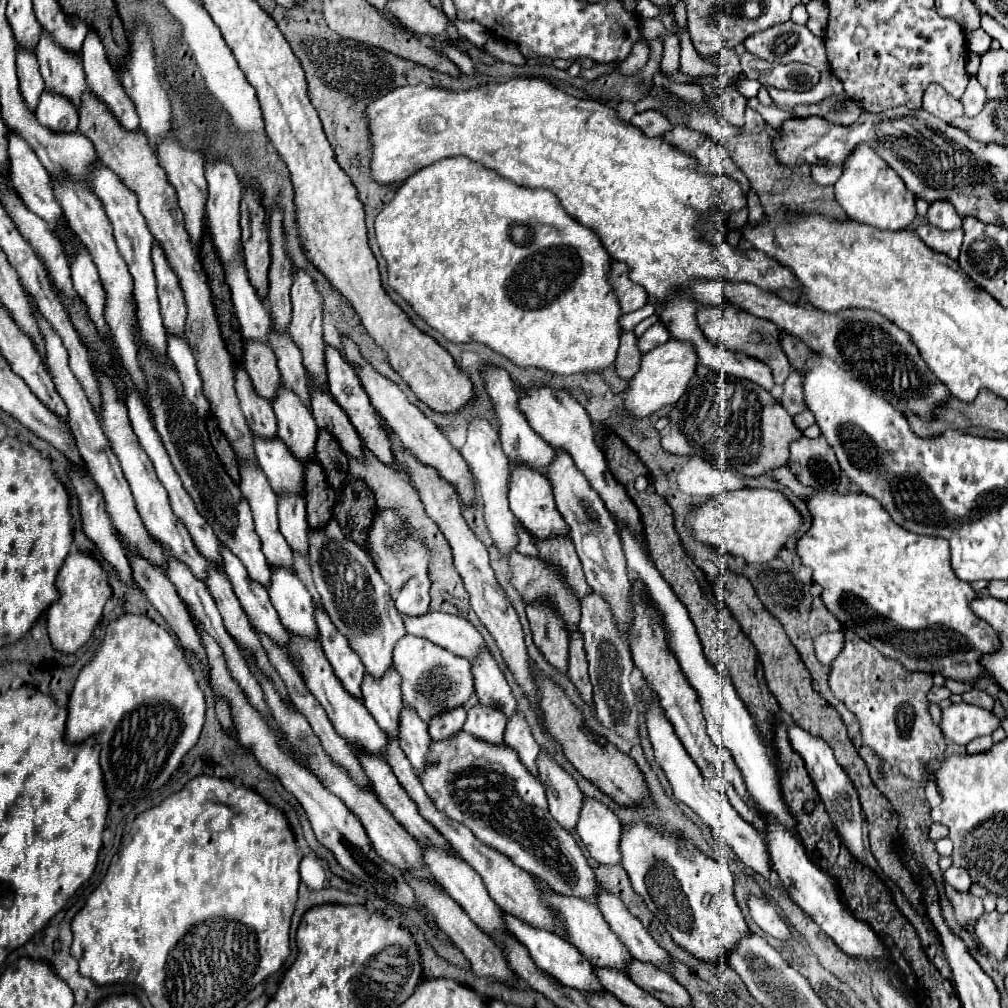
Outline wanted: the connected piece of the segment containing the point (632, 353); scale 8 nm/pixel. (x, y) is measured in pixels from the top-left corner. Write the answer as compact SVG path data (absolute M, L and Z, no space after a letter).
M622 332L620 334L620 350L618 350L618 360L616 360L616 374L630 380L642 362L642 352L638 350L638 338L634 332Z

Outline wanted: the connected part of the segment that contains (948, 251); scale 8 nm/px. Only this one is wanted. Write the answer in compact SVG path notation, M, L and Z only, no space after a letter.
M922 224L922 226L916 228L916 234L934 252L942 252L942 254L950 256L952 260L958 260L960 246L962 246L962 238L964 238L964 232L962 230L944 232L944 230L938 230L932 224Z

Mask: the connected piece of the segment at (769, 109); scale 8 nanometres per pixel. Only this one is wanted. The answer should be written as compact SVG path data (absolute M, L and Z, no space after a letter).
M750 98L748 100L748 108L756 110L760 116L764 116L774 128L782 128L784 126L784 120L790 118L790 114L784 112L782 108L778 108L778 106L762 106L756 98Z

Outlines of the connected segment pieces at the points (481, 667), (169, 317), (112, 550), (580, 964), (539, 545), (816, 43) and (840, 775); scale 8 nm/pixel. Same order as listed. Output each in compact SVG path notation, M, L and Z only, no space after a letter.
M478 652L478 656L474 656L474 662L470 660L470 664L472 664L472 676L474 676L474 692L480 704L494 706L502 710L506 716L510 716L516 710L516 700L492 654Z
M156 240L152 248L152 262L154 262L156 280L158 280L158 300L160 300L160 312L164 318L164 326L168 332L184 336L184 322L186 322L184 294L178 282L178 276L170 268L166 254L162 252L162 246Z
M70 468L70 478L78 492L84 534L100 548L102 556L116 568L120 580L132 584L126 550L122 548L122 542L118 540L116 530L110 528L110 516L106 512L102 492L98 490L98 486L94 486L86 476L82 476L74 468Z
M504 912L504 920L506 920L506 928L510 928L510 934L512 934L522 946L526 946L530 958L534 960L534 964L536 964L540 970L548 972L552 978L556 978L556 980L562 982L564 986L570 986L570 988L576 988L576 990L580 990L580 988L582 988L584 992L588 992L588 990L602 990L602 986L598 984L596 976L592 974L592 964L590 964L586 958L582 958L580 952L578 952L572 944L568 944L566 940L554 936L552 932L542 932L540 928L530 928L530 924L526 924L522 918L518 918L518 916L514 916L514 914Z
M518 522L518 548L516 550L526 556L546 558L546 560L556 562L562 568L562 572L566 574L566 578L578 598L582 598L582 594L586 596L592 590L586 584L574 544L566 534L554 536L554 538L536 538L536 536L530 536Z
M794 22L776 24L766 32L748 36L744 40L744 46L748 52L756 54L766 62L802 62L818 68L820 72L828 70L824 40L814 36L806 26L798 26Z
M788 722L790 730L790 746L796 754L802 756L806 770L810 774L810 780L816 786L816 792L820 794L820 800L826 806L826 812L830 816L830 820L834 820L834 828L842 840L842 844L846 844L846 848L850 848L850 856L854 856L854 860L862 860L864 864L864 848L862 848L862 810L860 810L860 802L858 802L858 794L854 790L854 786L850 784L846 772L836 764L836 758L830 750L830 746L820 740L810 736L806 730L802 730L800 726L796 726L794 722Z

